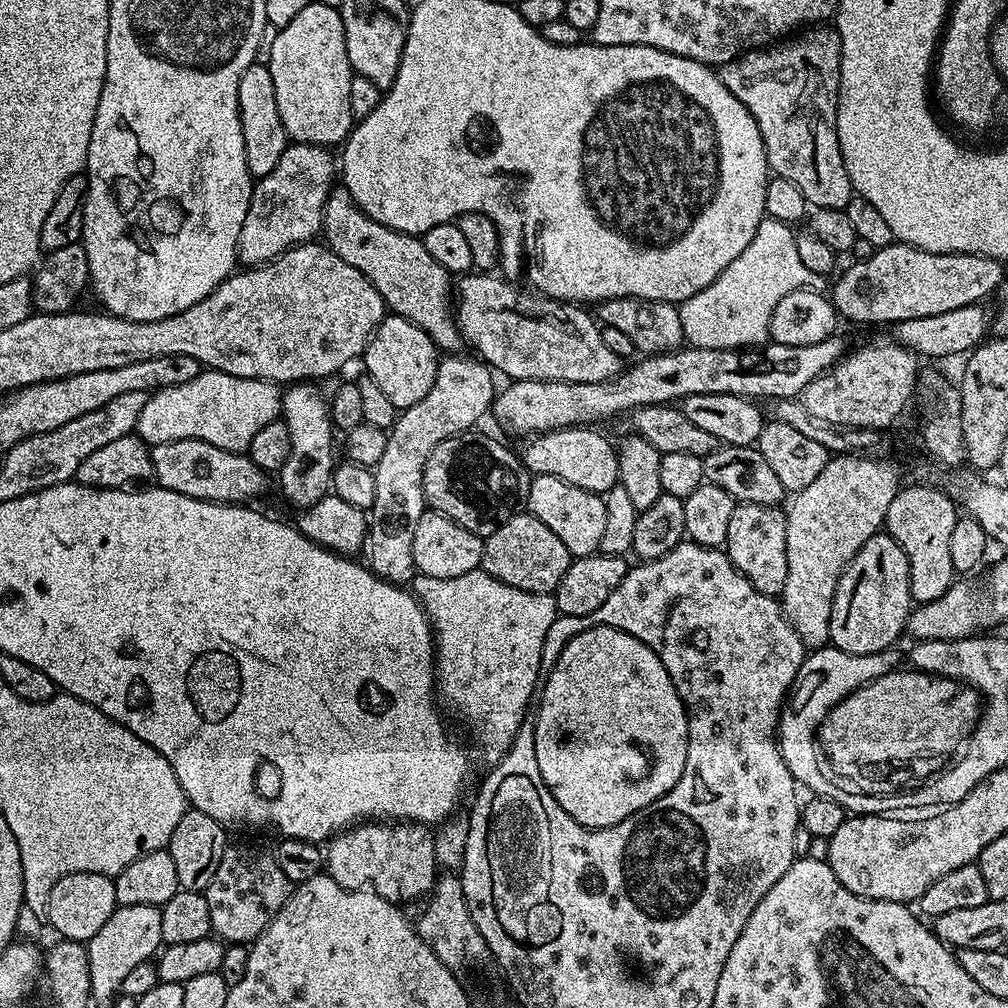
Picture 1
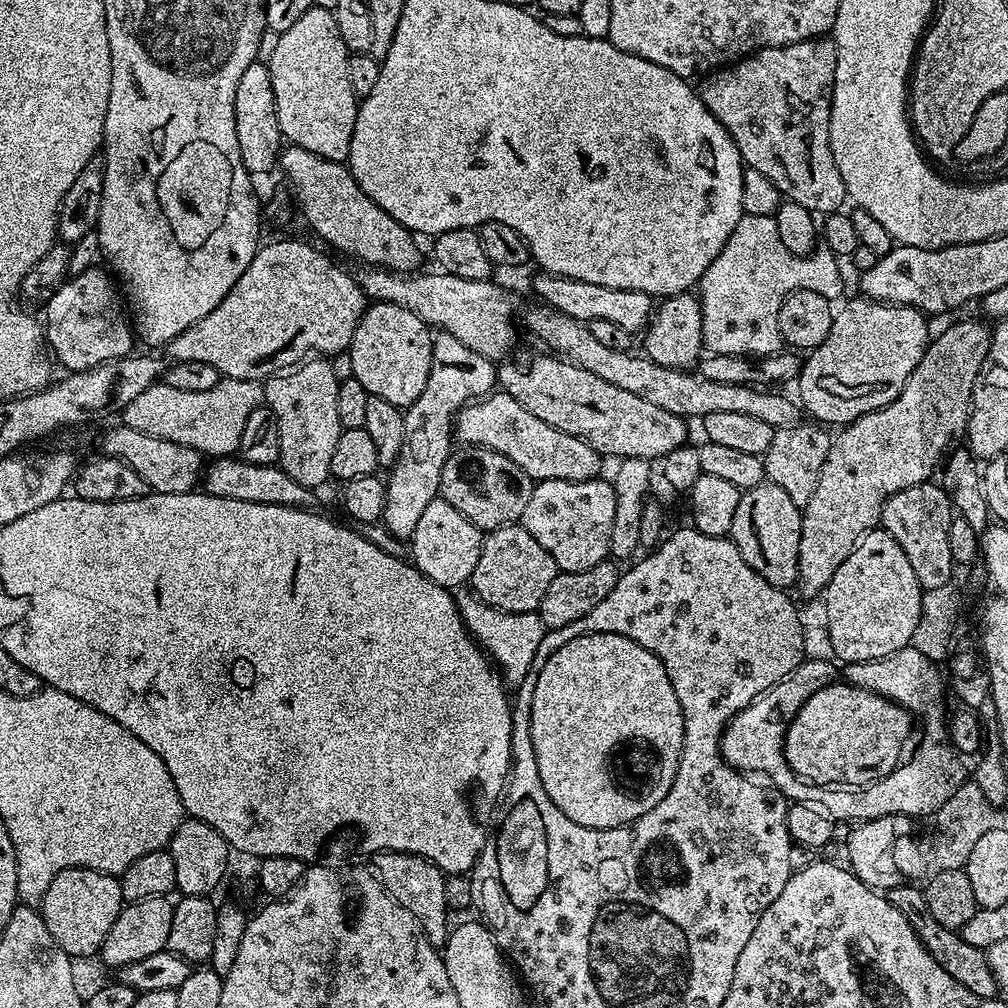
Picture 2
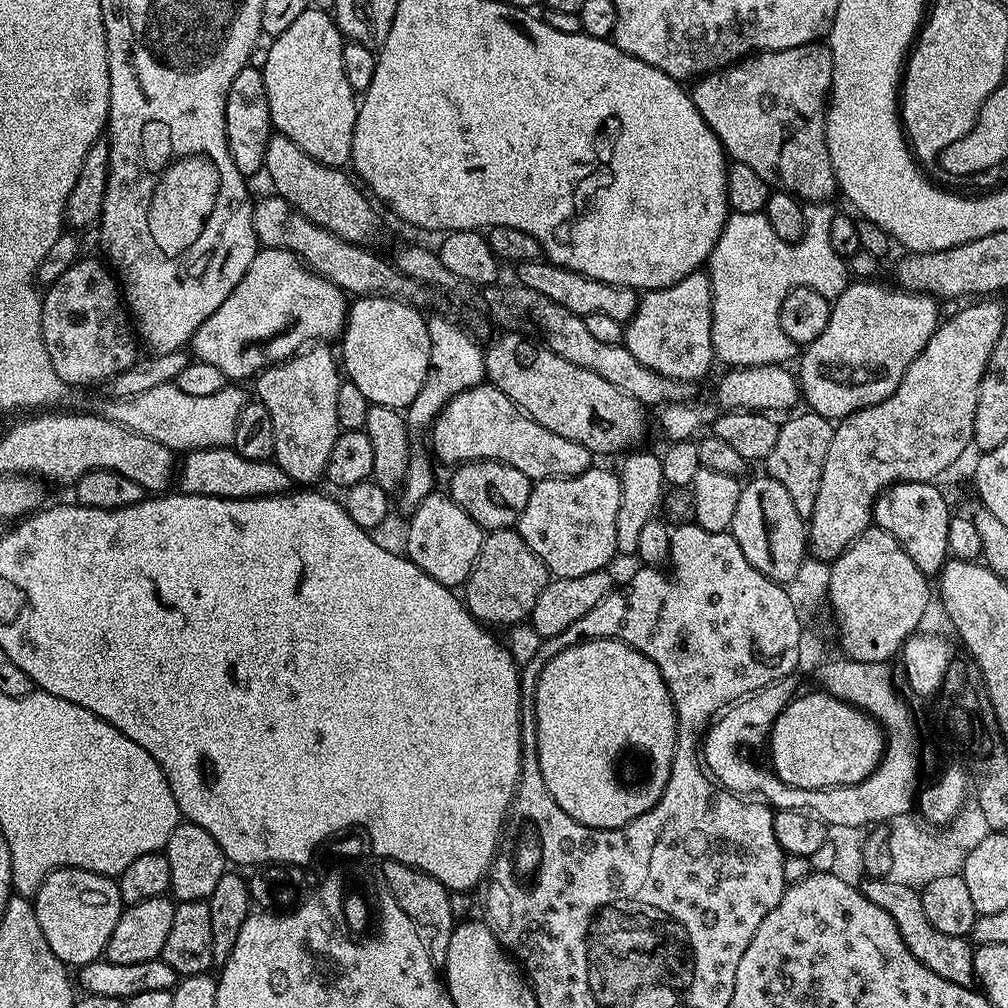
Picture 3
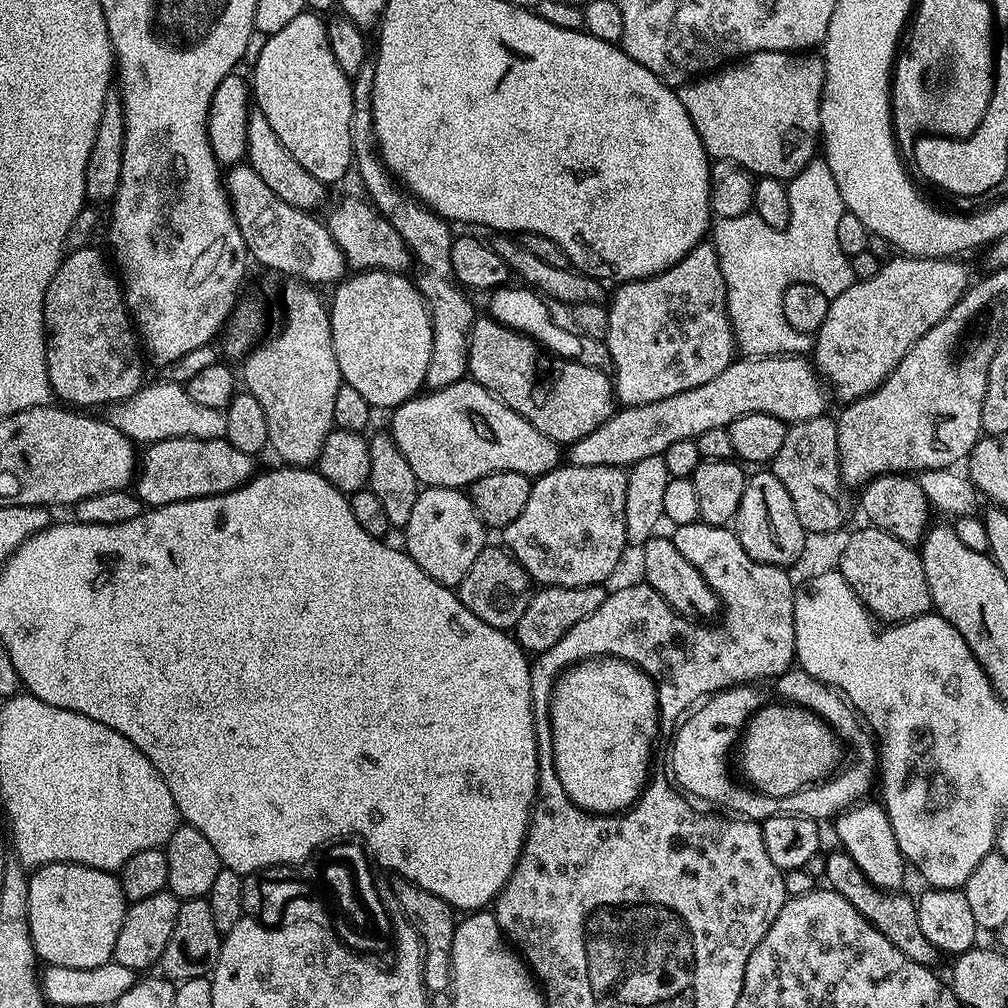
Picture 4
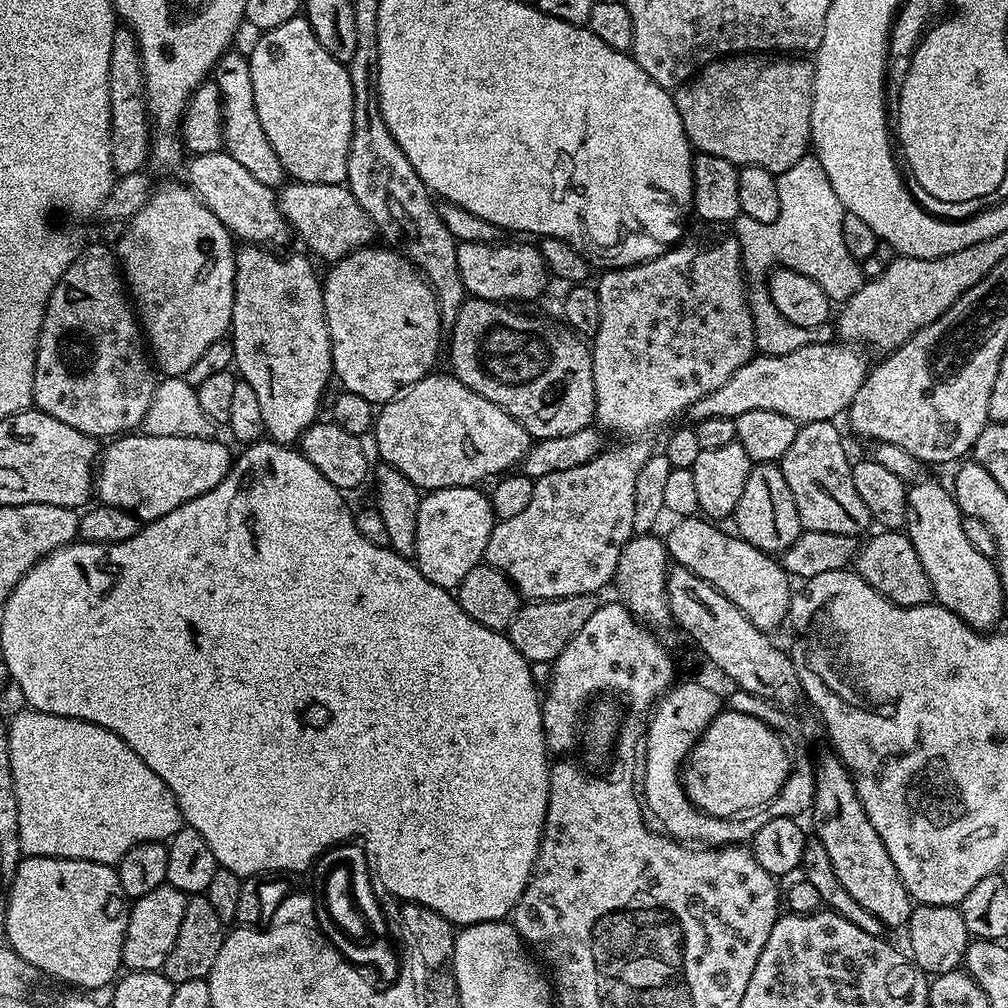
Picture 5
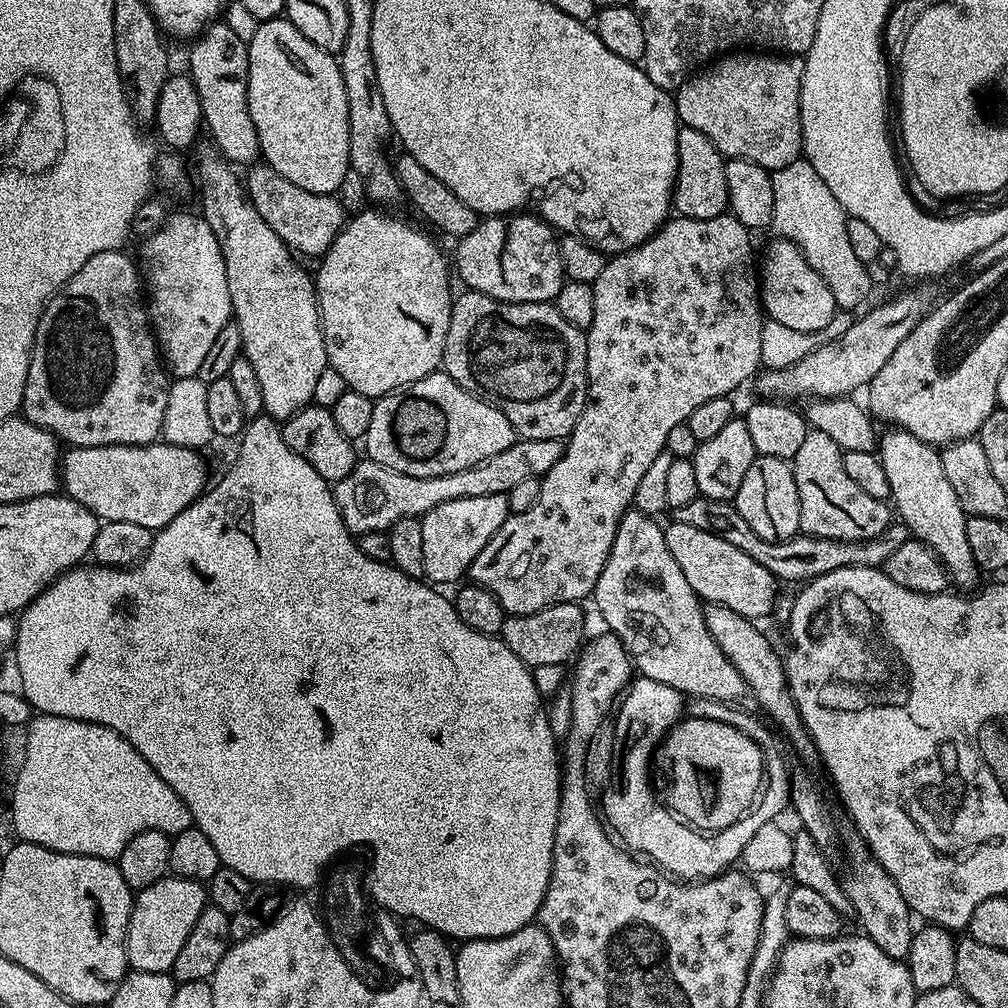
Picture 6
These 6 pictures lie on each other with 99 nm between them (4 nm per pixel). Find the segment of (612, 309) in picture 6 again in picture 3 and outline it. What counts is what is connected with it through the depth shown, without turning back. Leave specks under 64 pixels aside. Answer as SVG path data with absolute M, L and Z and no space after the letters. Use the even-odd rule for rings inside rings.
M707 271L691 272L669 288L653 288L639 297L622 341L650 371L675 382L700 380L714 365L712 351L712 280ZM593 466L577 476L535 481L526 510L522 510L514 527L553 577L582 578L582 574L605 571L608 563L617 559L616 527L621 502L619 475Z

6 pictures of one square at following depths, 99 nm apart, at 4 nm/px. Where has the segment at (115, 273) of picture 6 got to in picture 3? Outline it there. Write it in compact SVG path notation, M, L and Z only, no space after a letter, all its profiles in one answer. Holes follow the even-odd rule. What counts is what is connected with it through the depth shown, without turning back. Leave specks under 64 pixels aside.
M80 258L60 278L47 285L40 305L40 321L50 362L54 366L56 376L62 378L64 384L79 386L96 384L99 380L111 381L112 377L125 372L138 359L137 341L134 339L134 328L122 299L122 289L107 263L99 264L96 260Z

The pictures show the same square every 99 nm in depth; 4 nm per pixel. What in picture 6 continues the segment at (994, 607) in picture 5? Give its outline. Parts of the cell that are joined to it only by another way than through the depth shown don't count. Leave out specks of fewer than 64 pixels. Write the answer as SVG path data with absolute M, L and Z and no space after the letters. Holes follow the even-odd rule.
M892 428L885 436L883 434L879 437L878 459L882 470L886 470L886 482L890 482L892 491L890 500L894 505L894 512L899 523L904 524L915 539L921 540L923 544L930 546L930 550L934 550L934 554L944 563L944 568L948 571L949 581L955 587L956 584L960 587L957 589L975 589L977 587L976 579L982 576L982 570L974 562L974 554L970 551L970 541L966 539L968 516L958 502L958 494L954 494L954 490L950 486L950 478L946 478L940 452L933 445L914 438L914 434L904 432L900 428Z

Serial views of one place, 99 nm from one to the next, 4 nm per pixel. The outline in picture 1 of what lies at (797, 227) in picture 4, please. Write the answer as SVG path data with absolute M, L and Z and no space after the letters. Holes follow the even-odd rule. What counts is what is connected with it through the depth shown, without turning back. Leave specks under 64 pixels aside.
M765 218L754 230L750 244L698 294L679 305L684 339L694 348L741 350L751 344L763 345L769 339L770 318L774 306L799 288L827 293L828 276L814 274L798 258L796 232L781 220Z

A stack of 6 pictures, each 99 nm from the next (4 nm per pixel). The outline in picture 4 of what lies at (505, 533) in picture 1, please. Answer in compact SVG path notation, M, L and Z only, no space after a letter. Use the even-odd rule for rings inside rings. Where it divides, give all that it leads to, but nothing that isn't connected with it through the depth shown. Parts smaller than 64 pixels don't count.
M485 546L474 558L474 566L462 578L458 586L458 595L461 602L486 626L494 626L505 630L515 629L518 618L526 614L526 606L532 600L534 581L526 574L526 570L513 558L512 553L503 547Z

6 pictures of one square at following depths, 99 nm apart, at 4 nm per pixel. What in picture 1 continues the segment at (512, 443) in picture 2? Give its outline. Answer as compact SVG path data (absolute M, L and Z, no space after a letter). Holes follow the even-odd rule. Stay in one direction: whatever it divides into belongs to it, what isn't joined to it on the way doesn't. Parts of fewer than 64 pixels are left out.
M569 426L544 430L524 448L522 463L529 473L538 476L557 476L570 486L582 486L582 490L607 494L620 483L619 455L606 437L594 432L590 426Z

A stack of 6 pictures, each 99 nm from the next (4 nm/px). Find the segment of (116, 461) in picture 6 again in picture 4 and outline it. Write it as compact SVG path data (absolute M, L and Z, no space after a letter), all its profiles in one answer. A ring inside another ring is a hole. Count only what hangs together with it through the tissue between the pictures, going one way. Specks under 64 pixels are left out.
M170 438L149 444L138 460L134 477L134 493L141 505L161 508L183 500L197 500L233 492L254 475L253 457L234 450L226 439L199 440L198 438Z

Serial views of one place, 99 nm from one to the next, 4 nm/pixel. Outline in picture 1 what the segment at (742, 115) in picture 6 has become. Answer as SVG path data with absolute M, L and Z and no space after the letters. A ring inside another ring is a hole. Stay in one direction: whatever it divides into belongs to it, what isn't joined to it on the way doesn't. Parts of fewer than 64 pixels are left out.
M828 26L809 27L783 42L773 42L737 56L723 65L718 75L730 95L746 108L756 123L769 169L775 175L794 182L813 209L847 209L848 203L854 200L854 189L842 162L842 150L838 146L836 133L836 111L840 97L839 34Z

